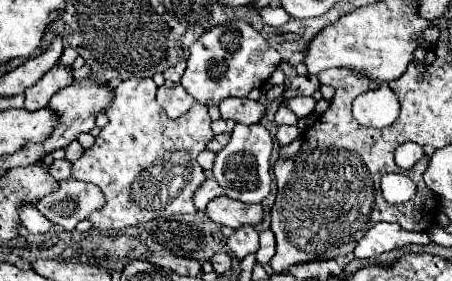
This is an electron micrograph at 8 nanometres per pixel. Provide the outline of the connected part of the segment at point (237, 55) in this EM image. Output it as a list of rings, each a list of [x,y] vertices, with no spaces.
[[[231,19],[227,23],[211,27],[209,31],[205,31],[195,41],[195,45],[191,45],[189,59],[187,59],[187,69],[181,77],[181,85],[185,87],[185,91],[189,95],[195,95],[195,99],[199,103],[203,103],[203,105],[215,103],[217,105],[227,97],[247,97],[253,89],[263,87],[265,85],[263,81],[267,81],[271,77],[271,73],[279,67],[279,63],[281,63],[281,55],[269,47],[269,43],[263,39],[263,35],[257,29],[253,29],[247,21]]]

